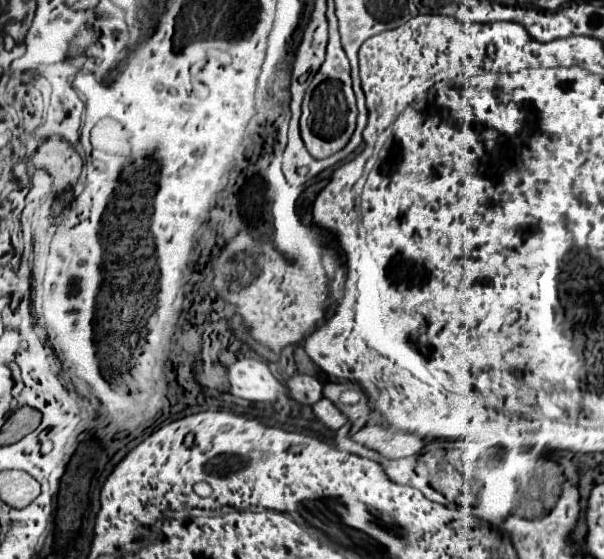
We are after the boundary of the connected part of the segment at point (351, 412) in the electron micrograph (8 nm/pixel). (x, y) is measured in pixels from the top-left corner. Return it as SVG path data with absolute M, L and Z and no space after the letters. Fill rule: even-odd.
M363 395L361 401L355 405L339 405L339 407L351 421L351 435L355 435L361 427L369 423L369 397L367 395Z

